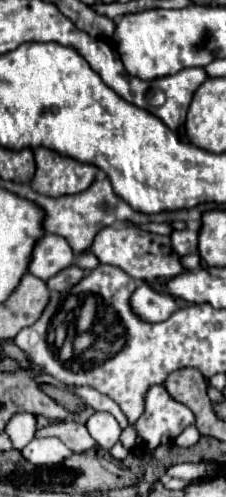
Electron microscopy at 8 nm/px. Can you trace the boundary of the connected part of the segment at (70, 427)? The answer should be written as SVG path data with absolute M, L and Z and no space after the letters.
M52 422L50 426L42 428L36 432L40 438L44 436L54 436L60 438L72 452L86 452L88 448L94 446L94 440L90 438L88 430L80 422Z

